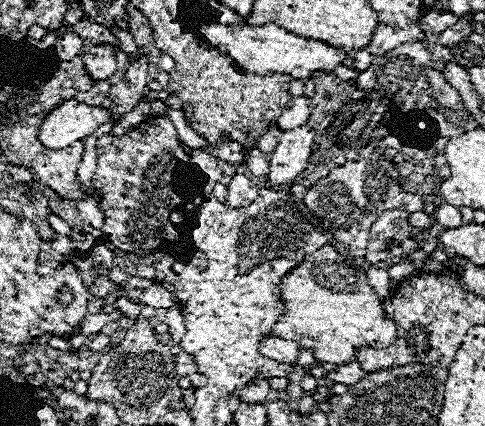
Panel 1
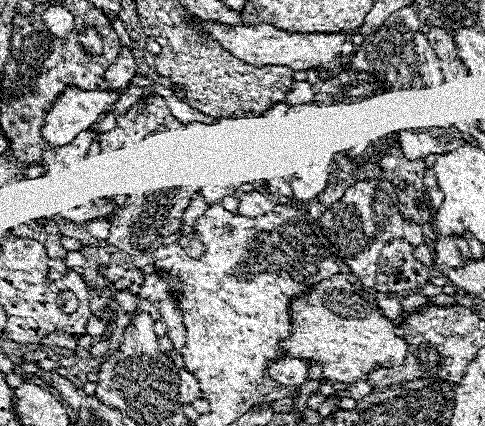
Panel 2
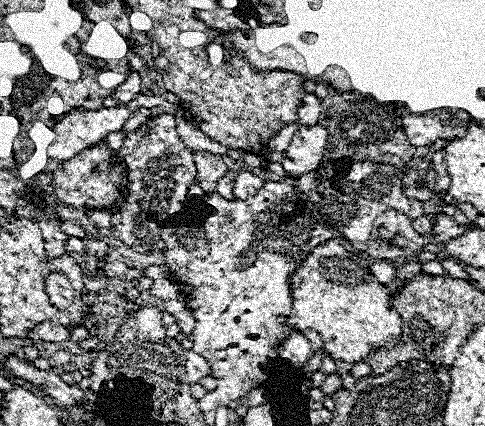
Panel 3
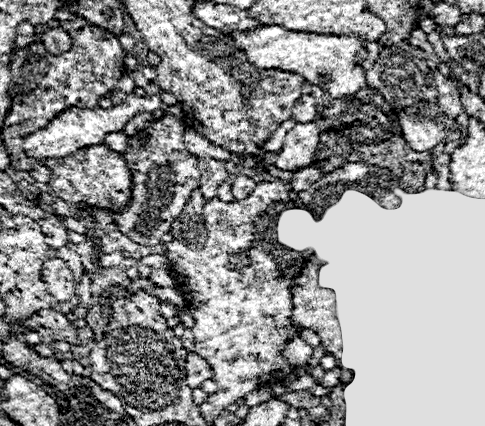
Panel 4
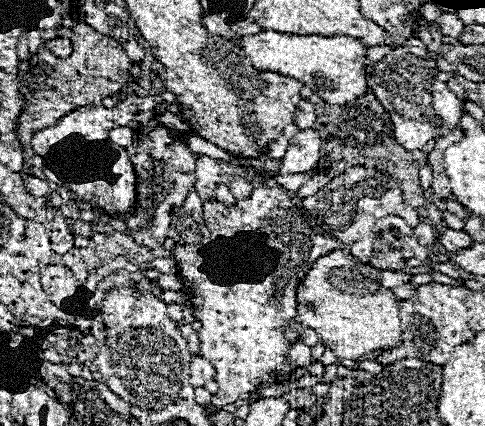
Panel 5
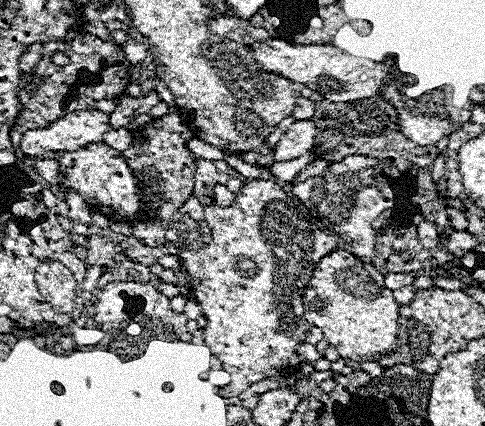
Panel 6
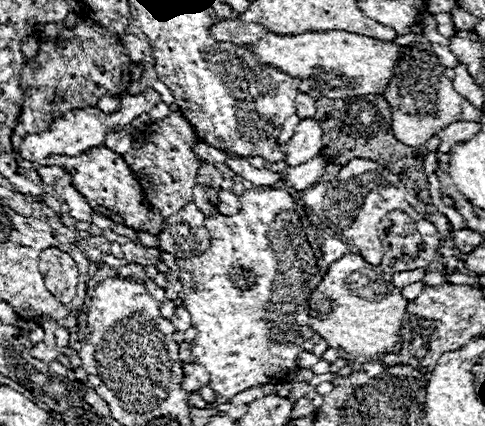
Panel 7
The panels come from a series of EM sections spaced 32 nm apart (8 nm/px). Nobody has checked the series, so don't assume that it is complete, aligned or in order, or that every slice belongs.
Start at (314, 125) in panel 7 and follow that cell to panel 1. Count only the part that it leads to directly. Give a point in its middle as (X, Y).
(289, 158)

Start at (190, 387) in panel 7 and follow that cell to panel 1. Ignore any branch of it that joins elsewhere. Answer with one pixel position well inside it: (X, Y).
(186, 367)

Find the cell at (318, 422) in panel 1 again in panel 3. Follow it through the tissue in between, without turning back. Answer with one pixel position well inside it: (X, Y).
(317, 419)

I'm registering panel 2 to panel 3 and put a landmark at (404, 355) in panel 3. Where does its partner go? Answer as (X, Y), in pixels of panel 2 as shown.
(408, 375)

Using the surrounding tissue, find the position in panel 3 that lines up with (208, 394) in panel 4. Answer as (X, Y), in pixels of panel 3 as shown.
(209, 390)

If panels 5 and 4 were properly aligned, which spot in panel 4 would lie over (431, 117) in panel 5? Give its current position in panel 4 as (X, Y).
(438, 117)

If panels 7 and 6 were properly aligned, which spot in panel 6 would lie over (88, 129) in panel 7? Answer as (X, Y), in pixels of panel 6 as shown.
(88, 127)

